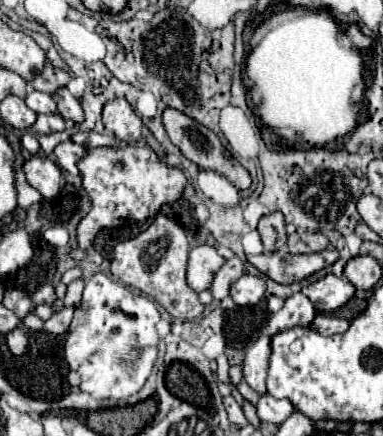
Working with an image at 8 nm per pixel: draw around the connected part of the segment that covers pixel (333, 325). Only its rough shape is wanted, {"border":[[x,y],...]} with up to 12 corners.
{"border":[[315,315],[311,327],[321,335],[343,333],[349,321]]}

